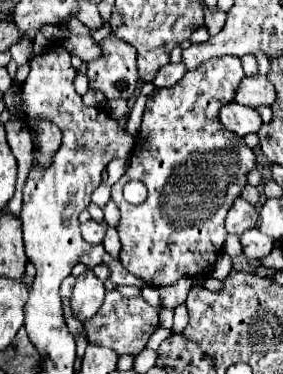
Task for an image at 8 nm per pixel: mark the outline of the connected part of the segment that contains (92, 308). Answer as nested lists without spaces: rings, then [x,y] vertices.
[[[91,271],[77,277],[73,295],[71,295],[71,311],[79,321],[87,321],[97,313],[97,309],[103,303],[105,287],[103,281],[99,281]]]

